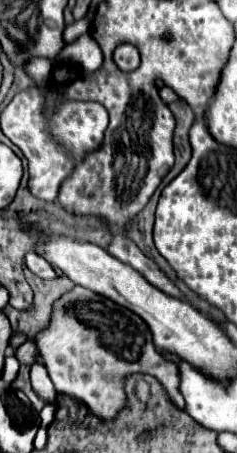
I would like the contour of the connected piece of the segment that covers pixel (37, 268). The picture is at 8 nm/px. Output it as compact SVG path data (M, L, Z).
M29 251L29 253L25 255L25 265L27 265L35 275L39 275L39 277L43 277L43 279L53 279L53 277L55 277L55 271L53 267L49 265L49 262L45 261L43 257L35 255L33 251Z

